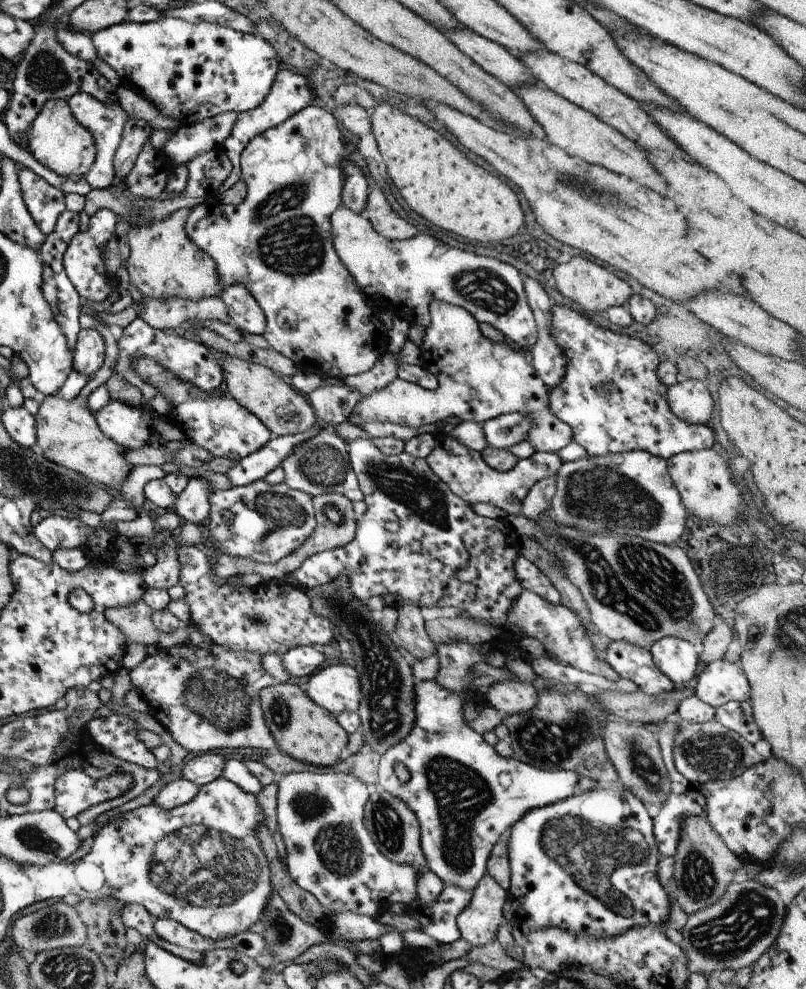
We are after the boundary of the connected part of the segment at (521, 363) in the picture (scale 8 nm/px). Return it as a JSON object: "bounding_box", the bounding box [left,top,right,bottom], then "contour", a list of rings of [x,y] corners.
{"bounding_box":[346,301,572,453],"contour":[[[431,301],[428,306],[430,312],[429,326],[426,327],[424,339],[419,347],[419,366],[435,376],[438,385],[433,390],[427,390],[416,384],[395,377],[389,384],[379,390],[361,397],[346,418],[352,425],[363,422],[393,423],[407,425],[413,428],[423,427],[429,423],[444,421],[449,417],[457,417],[461,421],[483,421],[505,413],[520,412],[532,420],[525,439],[533,445],[535,451],[556,453],[572,440],[572,432],[567,423],[561,422],[548,407],[549,389],[541,382],[535,370],[530,365],[528,354],[511,345],[507,340],[495,344],[485,338],[476,320],[461,307],[448,305],[441,301]]]}

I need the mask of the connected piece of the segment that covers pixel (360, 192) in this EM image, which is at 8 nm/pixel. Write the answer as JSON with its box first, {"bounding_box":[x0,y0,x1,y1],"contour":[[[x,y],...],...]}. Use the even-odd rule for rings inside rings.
{"bounding_box":[340,162,368,213],"contour":[[[351,162],[342,163],[344,180],[340,194],[340,202],[347,210],[360,213],[365,206],[368,186],[361,169]]]}

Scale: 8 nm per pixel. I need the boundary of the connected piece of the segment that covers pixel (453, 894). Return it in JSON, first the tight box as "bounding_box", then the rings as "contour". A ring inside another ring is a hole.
{"bounding_box":[405,884,472,944],"contour":[[[445,884],[437,900],[429,906],[415,898],[405,906],[405,913],[417,919],[419,930],[441,944],[455,942],[460,937],[457,915],[469,904],[472,892],[455,885]]]}

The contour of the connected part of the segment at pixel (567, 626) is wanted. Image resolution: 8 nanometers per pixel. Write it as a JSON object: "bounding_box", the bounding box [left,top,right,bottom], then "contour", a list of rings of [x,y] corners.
{"bounding_box":[507,589,620,680],"contour":[[[523,589],[515,599],[514,605],[508,610],[507,622],[517,626],[521,636],[538,640],[543,648],[543,653],[552,657],[561,665],[572,666],[587,674],[598,674],[603,678],[618,680],[620,676],[604,661],[598,657],[596,648],[588,637],[588,630],[580,616],[560,602],[551,604],[537,596],[530,590]]]}

